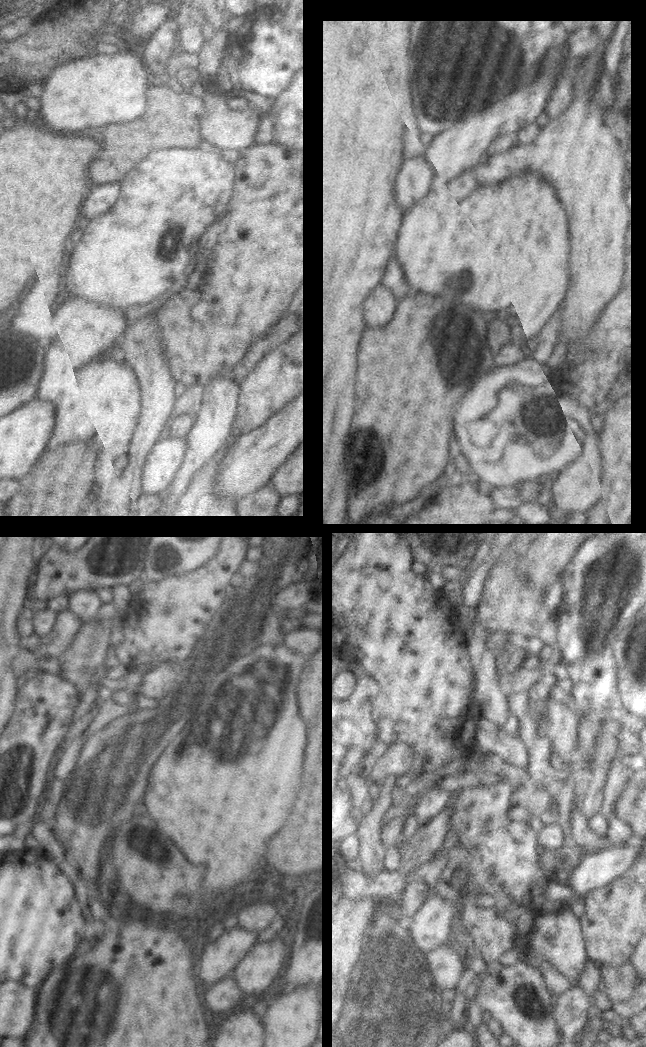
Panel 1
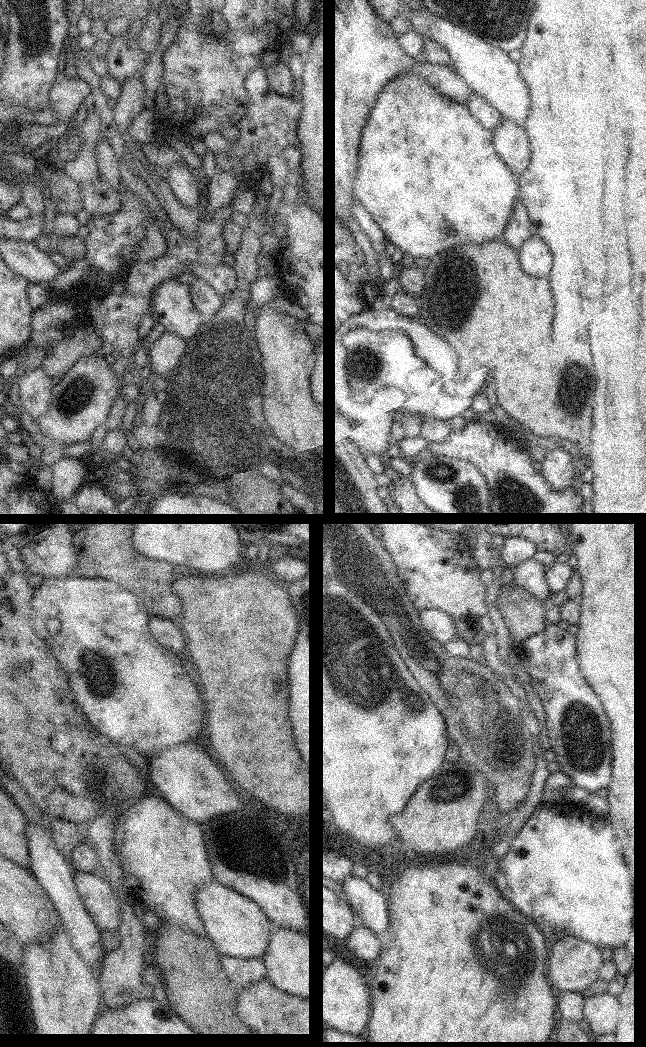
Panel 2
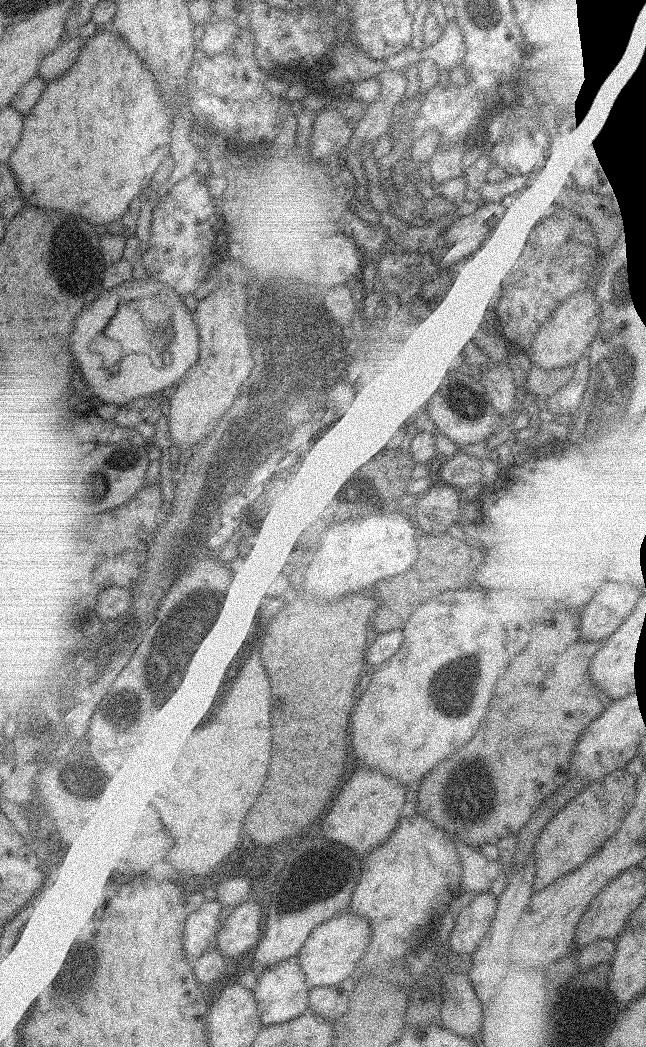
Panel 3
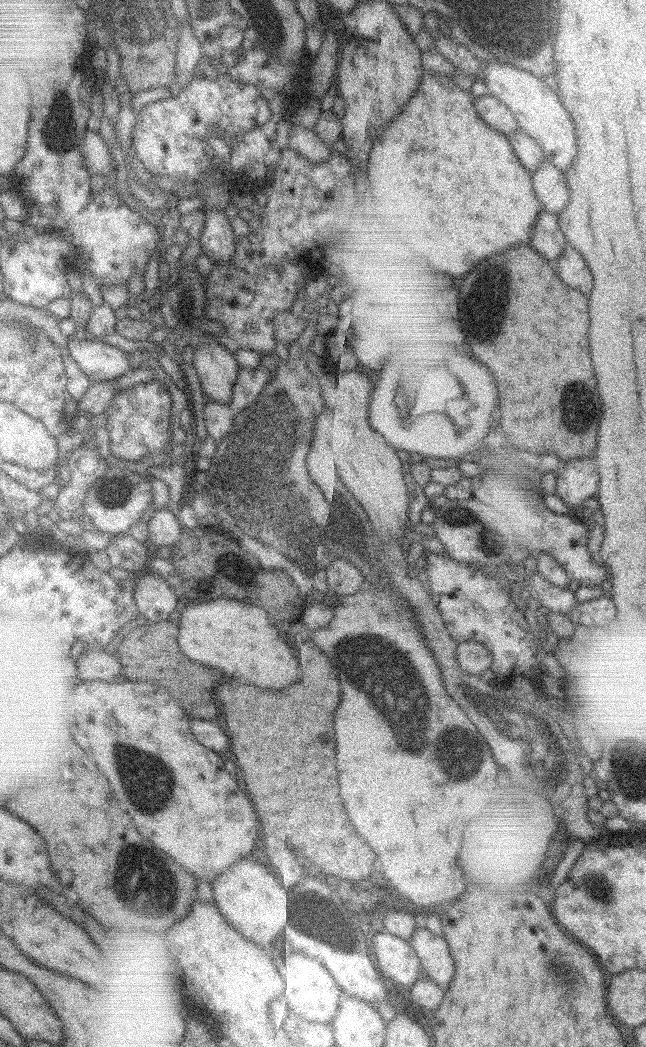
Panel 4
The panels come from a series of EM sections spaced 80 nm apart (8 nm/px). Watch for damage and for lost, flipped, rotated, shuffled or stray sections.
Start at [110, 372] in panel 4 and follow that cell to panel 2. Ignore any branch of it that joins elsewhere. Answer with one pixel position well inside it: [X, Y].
[24, 258]

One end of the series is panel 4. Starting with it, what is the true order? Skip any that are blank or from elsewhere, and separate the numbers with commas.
4, 3, 2, 1

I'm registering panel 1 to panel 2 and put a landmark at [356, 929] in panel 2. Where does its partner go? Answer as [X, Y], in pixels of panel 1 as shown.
[226, 985]

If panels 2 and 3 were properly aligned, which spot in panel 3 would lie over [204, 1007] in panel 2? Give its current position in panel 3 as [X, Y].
[377, 1029]

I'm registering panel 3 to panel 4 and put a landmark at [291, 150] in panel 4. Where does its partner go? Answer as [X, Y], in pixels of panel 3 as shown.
[240, 36]

